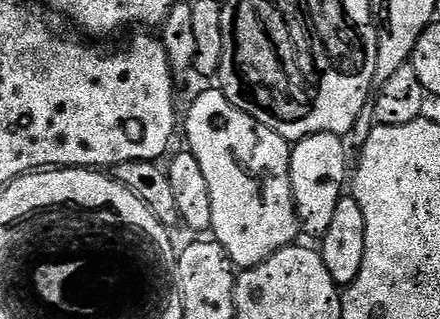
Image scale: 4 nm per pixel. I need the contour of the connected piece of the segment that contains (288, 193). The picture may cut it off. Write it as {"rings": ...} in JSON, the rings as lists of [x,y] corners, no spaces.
{"rings":[[[219,89],[204,91],[193,101],[192,108],[188,111],[188,124],[185,127],[183,124],[182,131],[186,136],[187,150],[191,151],[194,157],[198,157],[198,166],[202,169],[202,174],[206,177],[207,183],[210,184],[210,202],[212,212],[214,213],[211,234],[214,236],[215,242],[222,244],[226,249],[226,253],[232,258],[233,264],[240,269],[257,267],[259,263],[266,261],[271,255],[278,253],[284,247],[293,246],[297,242],[296,235],[299,236],[301,230],[300,219],[296,216],[296,202],[292,196],[292,182],[290,181],[292,147],[289,140],[283,139],[278,133],[274,133],[274,129],[270,129],[266,125],[254,121],[254,117],[242,113],[242,109],[230,105],[230,101],[225,97],[224,92]]]}

